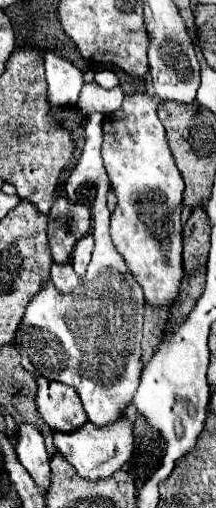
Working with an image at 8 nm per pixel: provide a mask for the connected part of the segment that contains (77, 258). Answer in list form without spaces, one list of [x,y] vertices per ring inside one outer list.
[[[87,233],[77,245],[75,245],[75,251],[71,255],[71,263],[73,263],[73,269],[79,277],[85,275],[87,271],[87,265],[91,261],[91,253],[93,253],[93,235]]]

